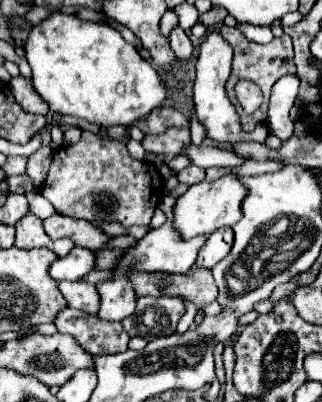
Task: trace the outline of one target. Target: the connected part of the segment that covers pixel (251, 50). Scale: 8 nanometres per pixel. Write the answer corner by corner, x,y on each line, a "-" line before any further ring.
223,26
221,30
221,36
227,40
227,44
231,44
233,48
233,70
231,70
231,76
227,80
227,90
229,90
229,98
235,98
235,84
239,80
251,80
255,82
263,94
265,94
265,102
261,104
261,108
253,114
245,114
241,112
239,104
237,104
237,112
241,116
241,126
245,132
251,132
255,130
257,124
265,122
267,120
267,106
269,106
269,94
271,94
271,86
285,74
295,74
295,62
293,62
293,44
291,44
291,36
283,34
281,38
273,38
269,44
255,44
255,42
249,42
241,30
237,28
229,28
229,26

